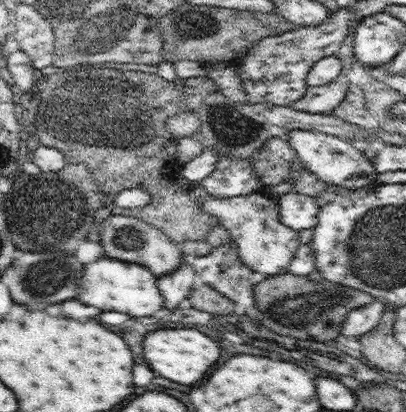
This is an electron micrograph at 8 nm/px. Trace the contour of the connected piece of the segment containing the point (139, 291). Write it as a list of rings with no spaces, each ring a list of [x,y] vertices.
[[[104,254],[96,262],[85,264],[85,275],[81,279],[81,287],[77,289],[77,299],[97,309],[107,307],[107,311],[121,311],[133,317],[149,317],[165,305],[157,282],[158,277],[148,267],[109,258]]]

